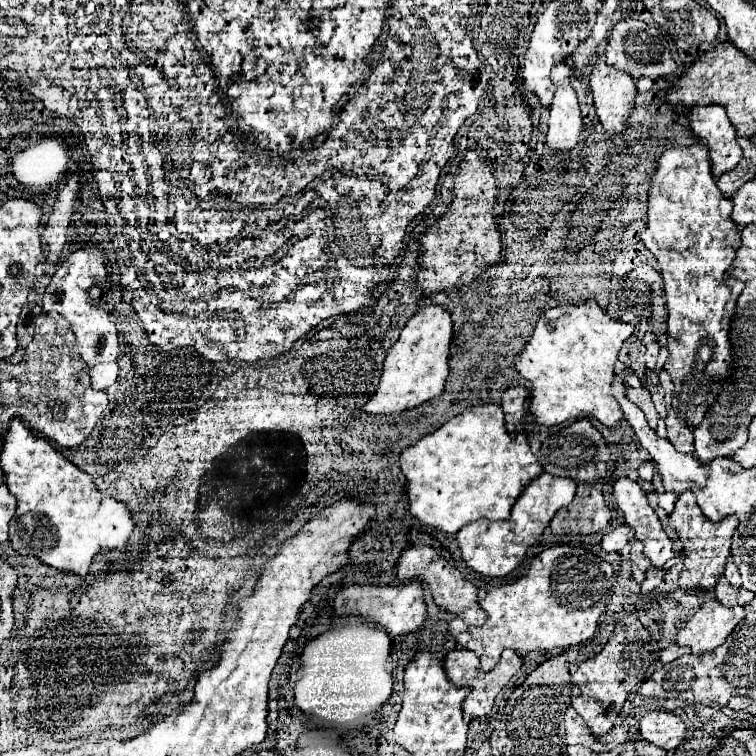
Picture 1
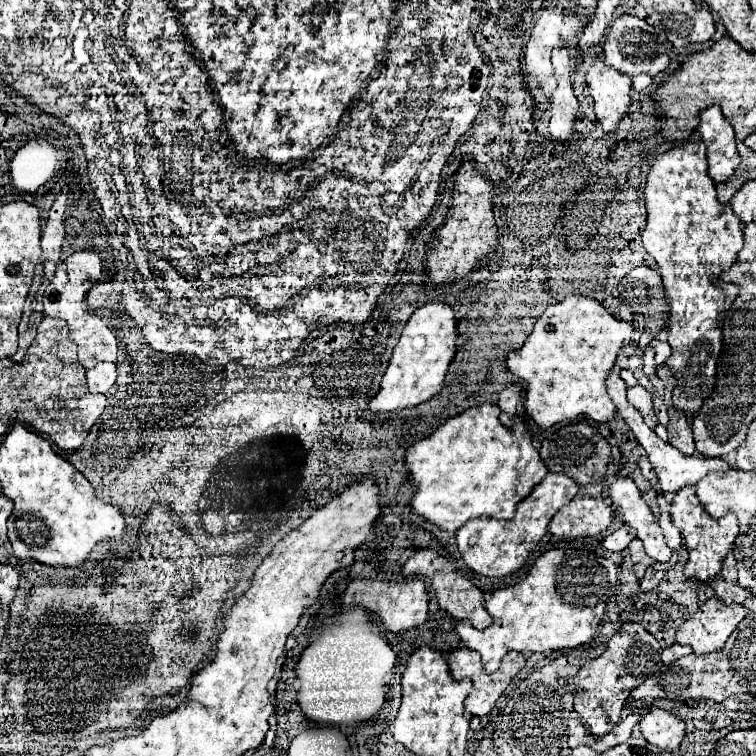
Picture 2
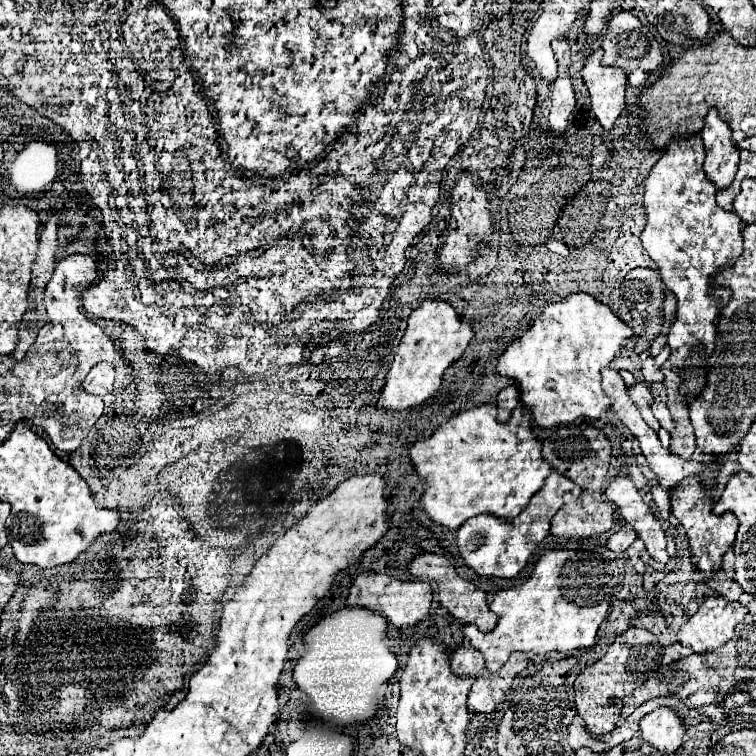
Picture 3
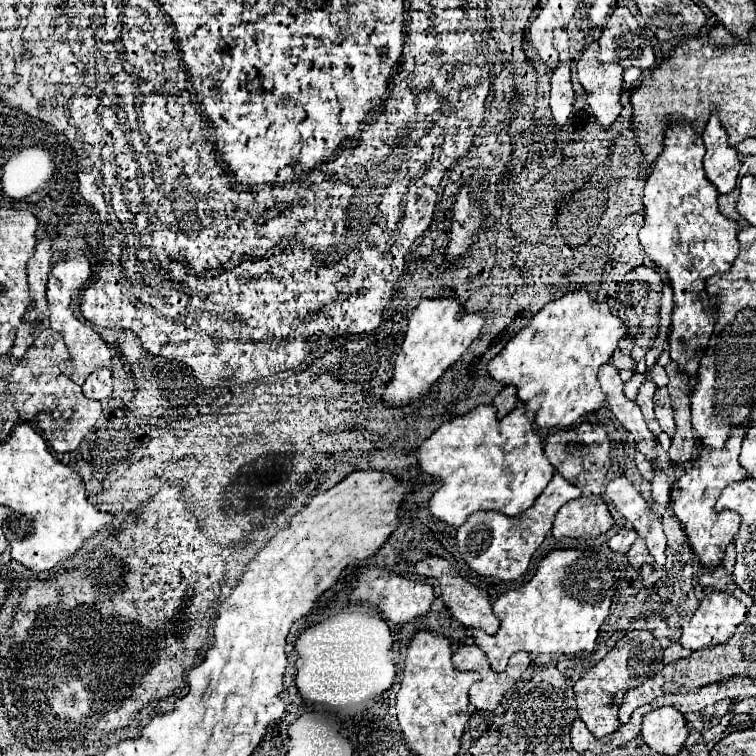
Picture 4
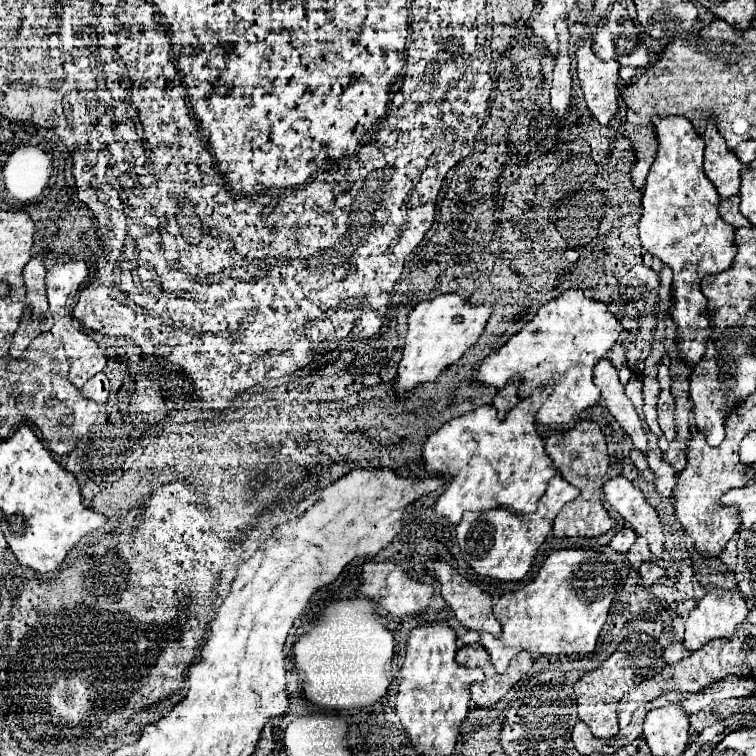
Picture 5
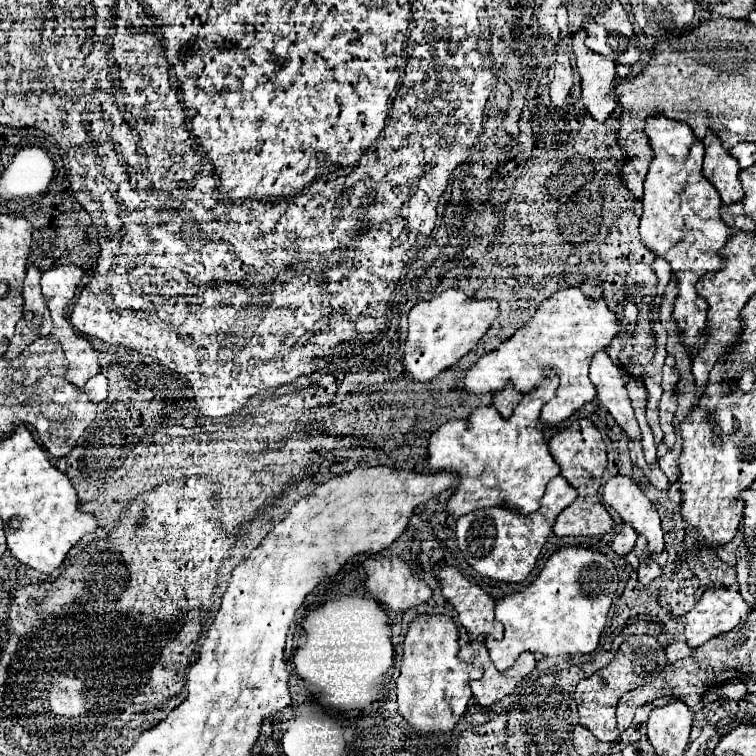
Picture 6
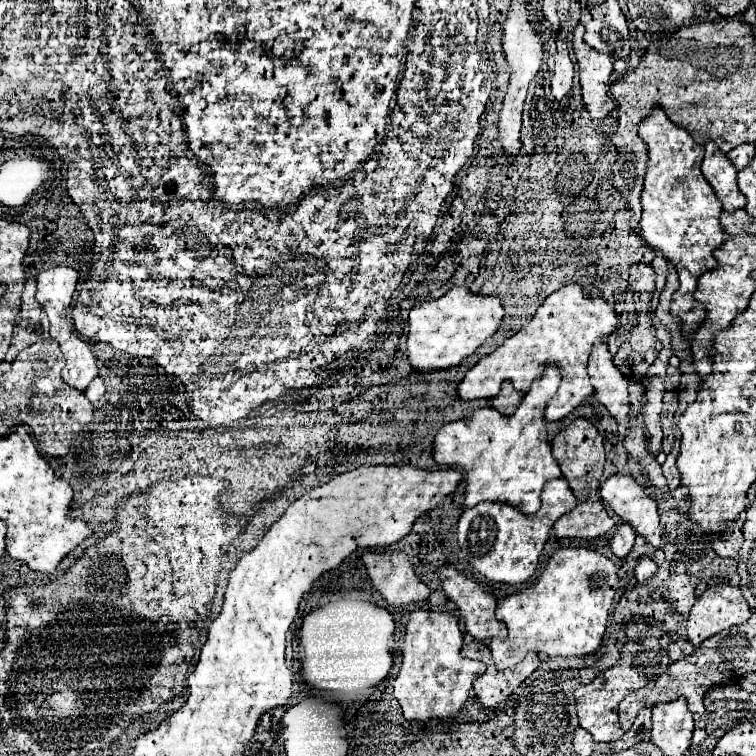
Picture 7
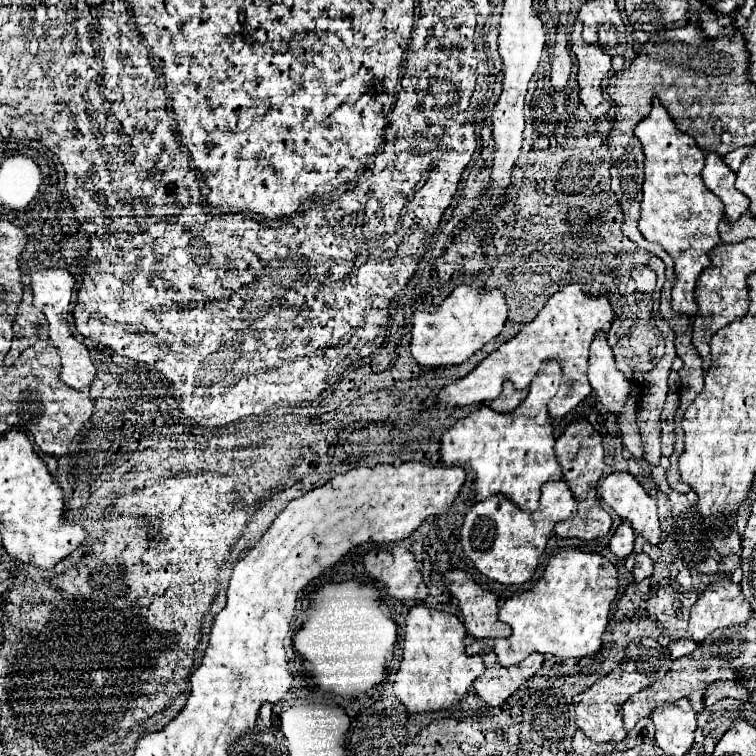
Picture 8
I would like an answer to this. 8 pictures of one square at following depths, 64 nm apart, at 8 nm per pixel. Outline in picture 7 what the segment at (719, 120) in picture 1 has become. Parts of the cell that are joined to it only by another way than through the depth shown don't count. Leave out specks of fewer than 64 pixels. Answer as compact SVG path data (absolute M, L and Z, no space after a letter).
M708 142L704 146L706 156L702 162L702 174L706 178L706 182L712 186L712 190L716 192L716 196L722 200L722 206L726 212L734 212L746 206L746 198L740 192L738 184L736 184L736 168L730 164L730 160L726 158L726 154L722 154L718 150L716 144Z

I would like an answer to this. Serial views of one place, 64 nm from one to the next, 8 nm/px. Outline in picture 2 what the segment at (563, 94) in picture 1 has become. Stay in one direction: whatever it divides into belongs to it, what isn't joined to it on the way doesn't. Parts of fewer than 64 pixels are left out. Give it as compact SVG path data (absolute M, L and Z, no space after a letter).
M570 74L556 76L556 90L552 92L552 116L550 116L550 136L560 142L568 142L574 132L574 120L578 110L578 100L574 98Z

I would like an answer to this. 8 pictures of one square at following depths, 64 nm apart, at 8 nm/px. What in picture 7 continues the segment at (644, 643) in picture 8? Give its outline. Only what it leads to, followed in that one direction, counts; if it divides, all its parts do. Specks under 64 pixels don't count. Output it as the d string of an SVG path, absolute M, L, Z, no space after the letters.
M642 638L642 640L632 640L632 642L624 644L620 660L616 662L616 666L598 674L590 684L576 688L574 698L576 698L576 712L578 712L580 726L596 742L618 740L624 734L624 730L620 728L620 722L618 722L618 704L632 690L638 690L638 688L646 686L648 682L660 678L660 674L664 674L664 670L670 664L672 664L672 660L670 660L668 652L658 644L656 638Z

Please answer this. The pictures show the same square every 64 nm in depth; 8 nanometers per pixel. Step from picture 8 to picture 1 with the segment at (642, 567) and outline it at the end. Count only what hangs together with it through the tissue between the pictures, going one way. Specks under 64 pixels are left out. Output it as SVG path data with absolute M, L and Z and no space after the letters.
M650 566L650 568L648 568L648 572L646 572L646 580L640 584L642 592L644 592L644 594L652 592L652 590L662 582L662 578L664 578L664 570Z

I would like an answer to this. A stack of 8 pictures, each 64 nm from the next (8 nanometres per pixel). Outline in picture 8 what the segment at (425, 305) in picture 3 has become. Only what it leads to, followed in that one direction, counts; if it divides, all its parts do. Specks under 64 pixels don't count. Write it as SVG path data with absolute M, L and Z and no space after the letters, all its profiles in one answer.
M456 286L436 312L416 312L412 326L412 356L420 366L450 366L466 362L486 342L494 340L508 318L508 306L500 290Z

